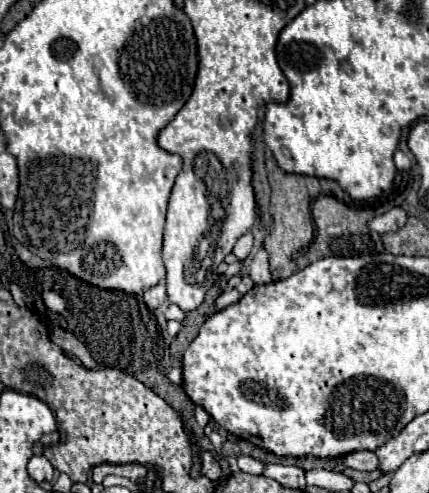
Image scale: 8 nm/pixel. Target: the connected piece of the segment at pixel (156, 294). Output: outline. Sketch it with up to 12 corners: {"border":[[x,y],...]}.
{"border":[[164,281],[144,293],[144,303],[151,312],[166,299]]}

